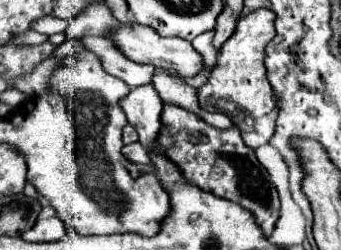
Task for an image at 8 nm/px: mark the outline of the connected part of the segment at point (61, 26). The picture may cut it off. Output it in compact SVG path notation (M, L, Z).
M46 16L35 21L32 29L38 31L38 33L44 33L44 35L54 35L54 33L62 33L62 31L66 31L68 26L68 20Z

